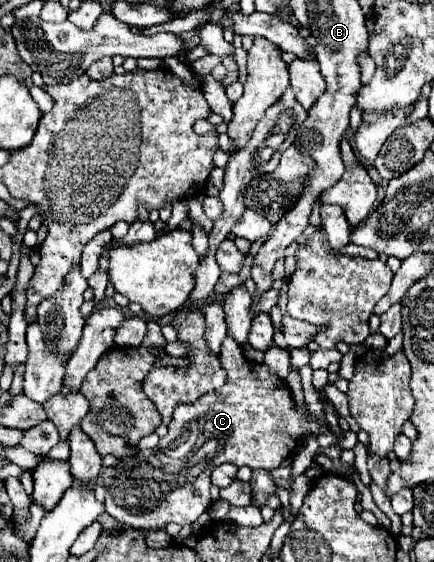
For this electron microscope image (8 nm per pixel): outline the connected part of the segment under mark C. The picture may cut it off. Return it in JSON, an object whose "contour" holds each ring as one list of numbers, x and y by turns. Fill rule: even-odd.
{"contour":[[226,337,220,351,220,363,226,369,226,383,202,395,192,405,178,405,174,417,168,425,168,435,160,439,158,447,152,451,138,451,130,457,120,459,114,467,106,467,102,471,102,483,106,487,106,513,112,515,116,521,140,529,140,531,154,531,164,529,168,523,190,525,194,523,208,505,208,483,210,473,216,465,230,461,238,467,248,465,252,469,276,469,284,461,288,461,300,447,306,437,318,437,322,433,330,433,330,425,316,419,312,411,304,405,304,411,298,409,292,391,286,387,286,381,280,379,276,373,268,369,264,363,248,363,244,359,242,367,242,347,232,339]]}

